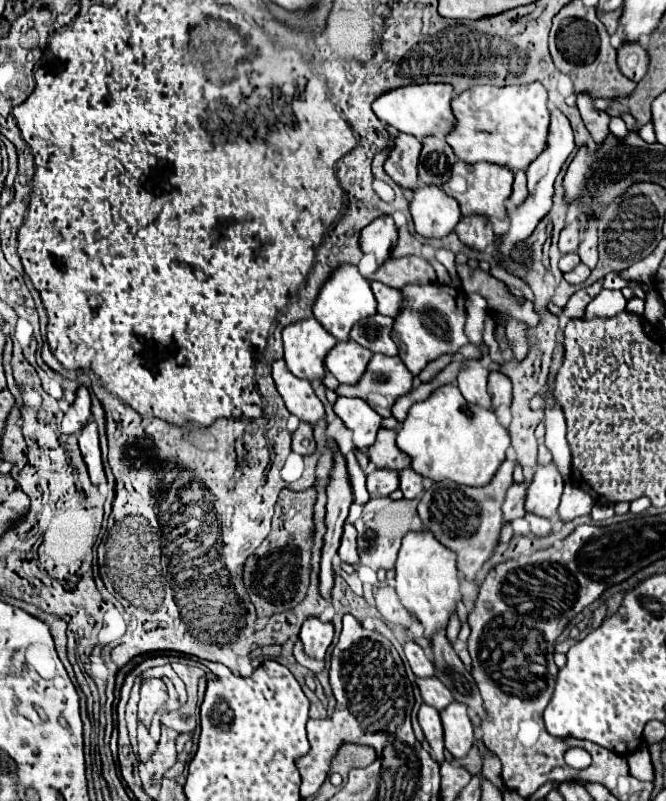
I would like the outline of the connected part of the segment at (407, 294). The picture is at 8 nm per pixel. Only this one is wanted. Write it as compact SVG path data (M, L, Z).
M430 283L430 285L406 285L402 289L404 305L400 315L394 321L392 339L400 349L400 359L406 367L418 375L430 361L436 361L442 355L454 355L464 345L470 343L464 325L466 325L466 293L462 289L452 289L448 285Z

